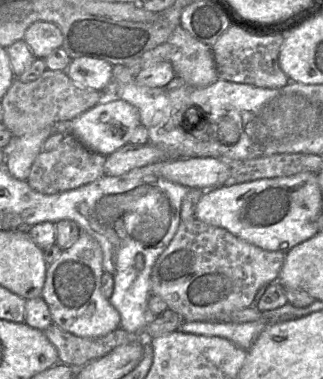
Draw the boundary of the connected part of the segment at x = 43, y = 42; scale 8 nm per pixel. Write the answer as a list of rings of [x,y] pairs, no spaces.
[[[36,21],[26,29],[23,40],[35,58],[44,59],[62,47],[63,35],[54,23]]]

